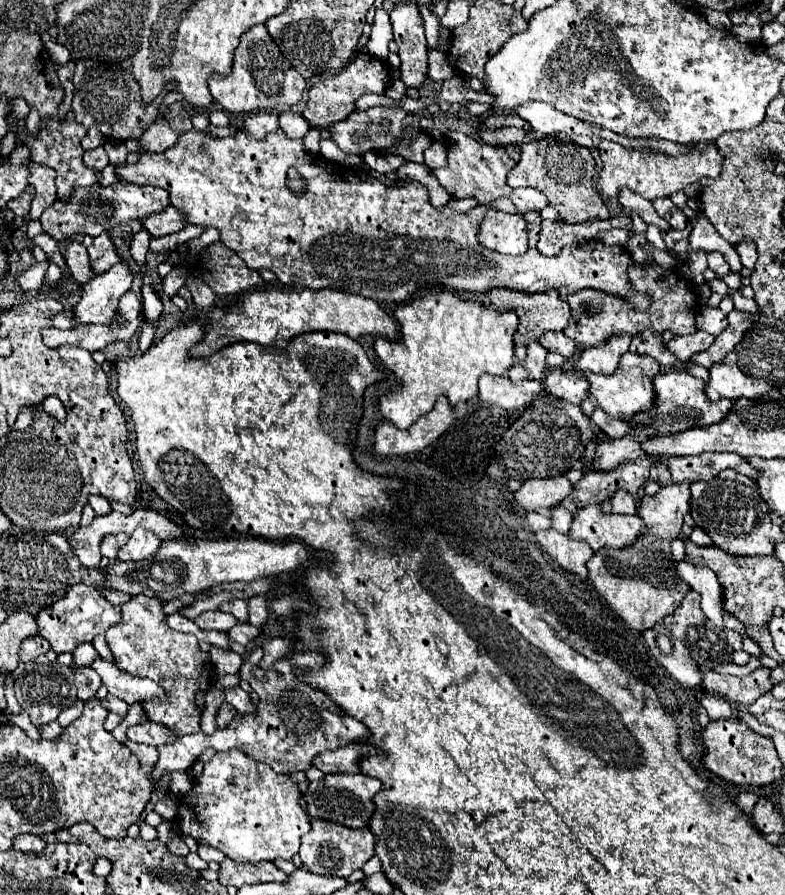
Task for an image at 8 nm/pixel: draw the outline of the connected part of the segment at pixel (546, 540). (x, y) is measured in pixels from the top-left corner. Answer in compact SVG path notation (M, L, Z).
M546 529L536 533L540 545L548 551L548 555L570 573L586 579L586 561L594 555L594 551L584 541L574 541L568 535L558 533L556 529Z

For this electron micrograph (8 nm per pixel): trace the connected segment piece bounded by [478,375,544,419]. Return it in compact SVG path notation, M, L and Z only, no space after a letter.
M482 375L478 381L478 399L484 403L498 403L502 407L502 413L508 411L510 419L516 419L516 411L528 407L540 391L540 381L524 379L512 383L508 377L494 377L494 375Z

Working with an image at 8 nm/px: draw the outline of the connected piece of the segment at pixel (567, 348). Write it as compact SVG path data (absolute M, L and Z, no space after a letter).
M546 331L540 335L538 343L548 349L548 351L554 351L554 353L560 353L562 357L572 357L574 355L574 349L576 349L576 343L572 339L568 339L564 333L556 333L556 331Z

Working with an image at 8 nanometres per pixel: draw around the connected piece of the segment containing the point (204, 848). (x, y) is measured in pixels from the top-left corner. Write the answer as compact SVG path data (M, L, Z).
M198 845L198 855L200 855L204 861L216 861L216 863L220 863L220 861L226 857L222 851L212 849L212 847L208 847L208 845Z

